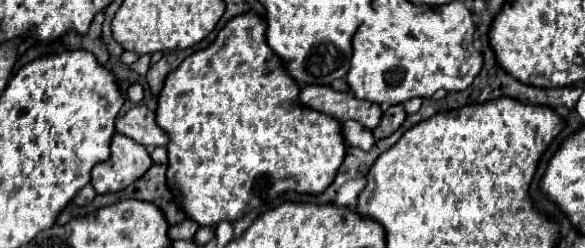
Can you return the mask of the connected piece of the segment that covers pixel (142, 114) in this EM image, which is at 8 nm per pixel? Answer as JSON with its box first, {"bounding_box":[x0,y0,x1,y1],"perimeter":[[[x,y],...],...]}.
{"bounding_box":[115,105,169,147],"perimeter":[[[145,105],[131,109],[117,121],[115,127],[119,133],[139,141],[145,147],[165,147],[169,143],[169,135],[155,123],[155,113]]]}

